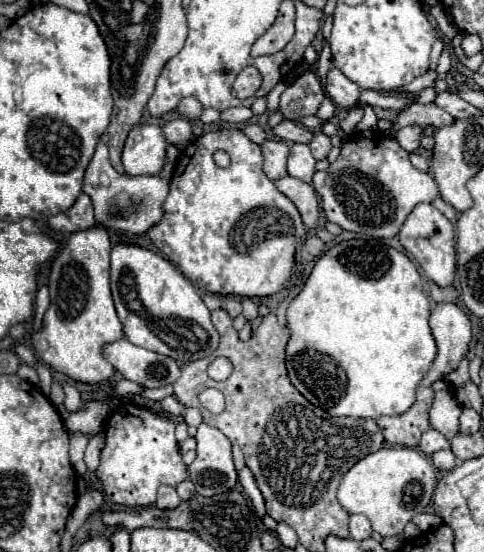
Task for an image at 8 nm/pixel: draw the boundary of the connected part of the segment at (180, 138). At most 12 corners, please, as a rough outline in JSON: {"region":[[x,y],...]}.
{"region":[[189,119],[167,121],[163,133],[169,143],[191,143]]}

